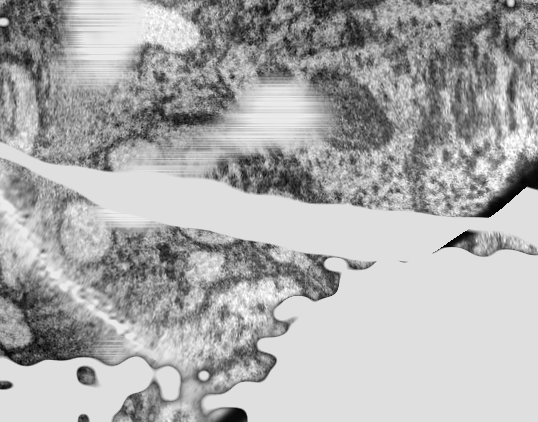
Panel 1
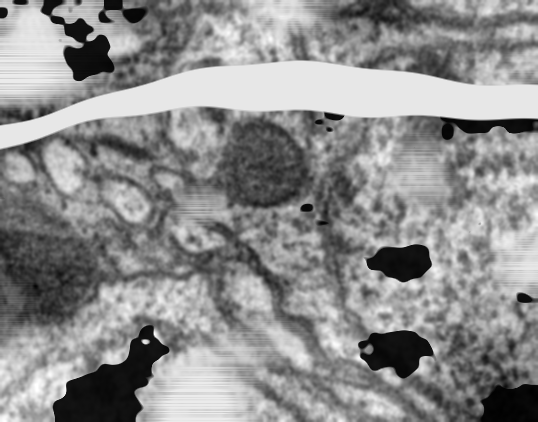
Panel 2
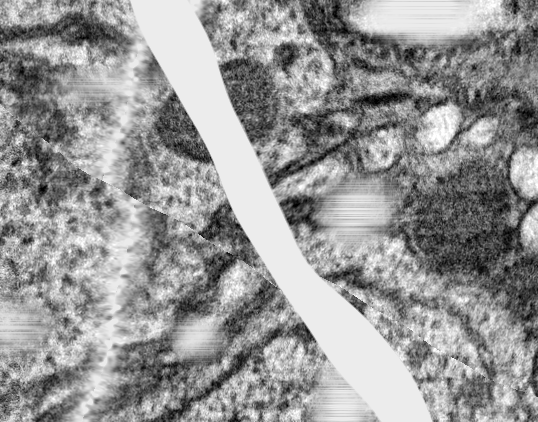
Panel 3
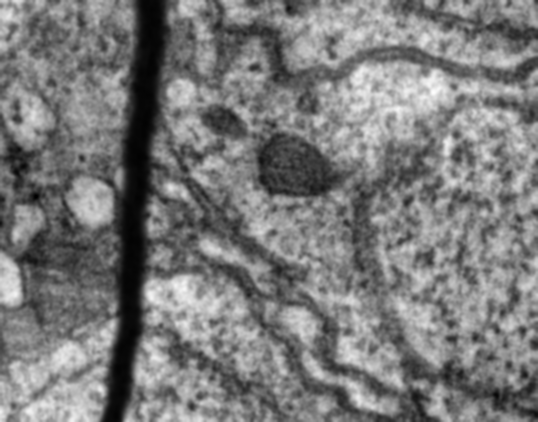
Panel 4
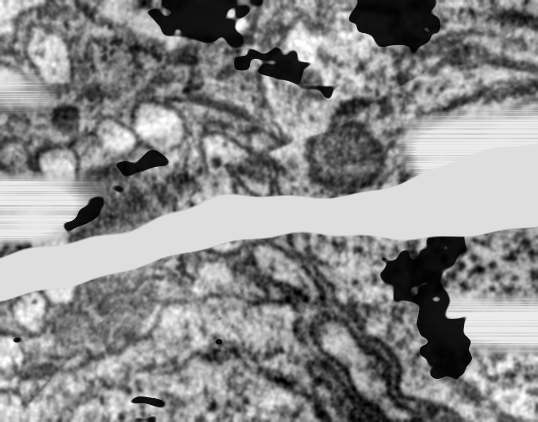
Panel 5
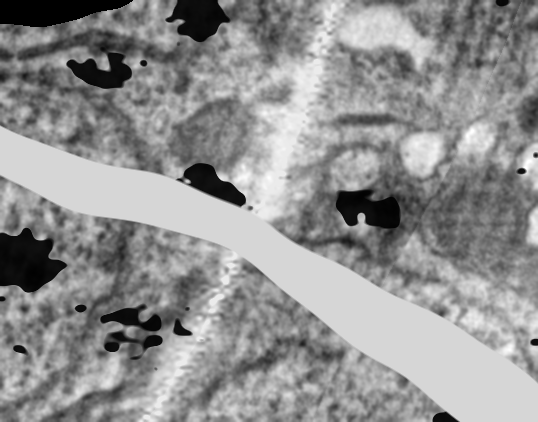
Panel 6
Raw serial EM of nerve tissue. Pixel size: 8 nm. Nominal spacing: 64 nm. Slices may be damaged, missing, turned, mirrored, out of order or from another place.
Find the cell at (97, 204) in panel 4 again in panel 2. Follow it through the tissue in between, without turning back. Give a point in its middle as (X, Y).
(16, 169)

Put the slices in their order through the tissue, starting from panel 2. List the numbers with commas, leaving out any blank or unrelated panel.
2, 3, 5, 6, 1, 4

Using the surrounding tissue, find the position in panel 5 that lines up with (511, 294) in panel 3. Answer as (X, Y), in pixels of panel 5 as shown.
(78, 337)

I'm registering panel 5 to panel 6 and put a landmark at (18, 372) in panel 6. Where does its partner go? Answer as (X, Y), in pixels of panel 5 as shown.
(512, 383)

